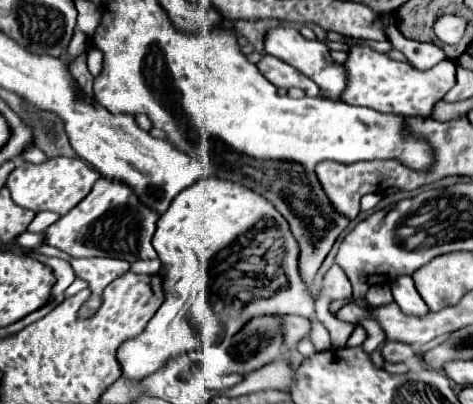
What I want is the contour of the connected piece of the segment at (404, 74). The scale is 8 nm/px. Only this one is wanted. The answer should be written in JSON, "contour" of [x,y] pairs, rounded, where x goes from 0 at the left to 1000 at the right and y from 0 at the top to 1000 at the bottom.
{"contour":[[[742,106],[734,121],[734,146],[725,156],[734,176],[734,215],[717,235],[717,250],[738,260],[784,265],[805,280],[839,280],[860,290],[911,290],[911,275],[924,250],[962,210],[962,161],[937,151],[907,176],[882,176],[860,156],[822,146],[814,131],[789,126],[772,106]]]}

